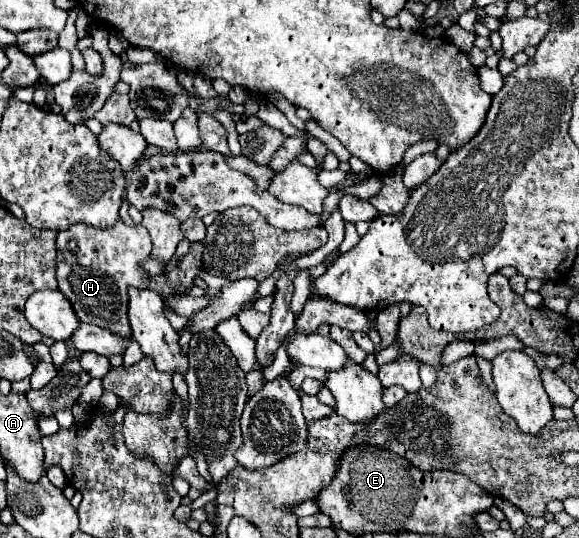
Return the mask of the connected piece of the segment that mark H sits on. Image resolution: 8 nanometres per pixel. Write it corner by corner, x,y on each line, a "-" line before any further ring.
119,221
111,229
95,229
87,223
75,223
57,235
57,289
69,299
75,315
81,323
99,325
121,339
131,337
131,325
127,321
127,289
147,289
151,275
139,267
141,261
151,257
151,237
143,225
125,225

